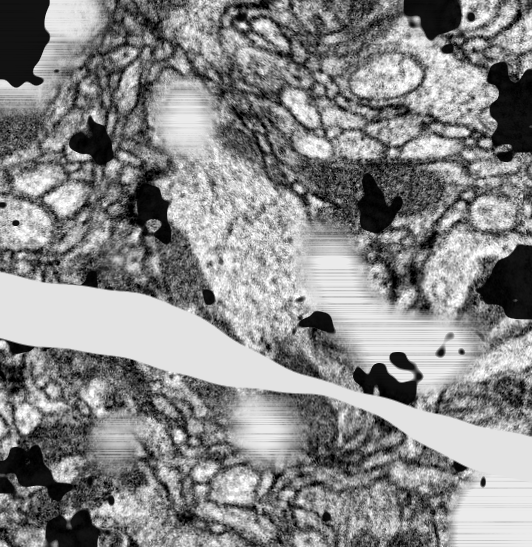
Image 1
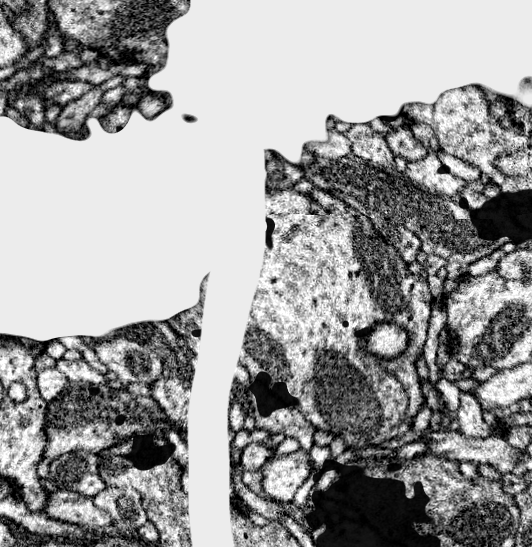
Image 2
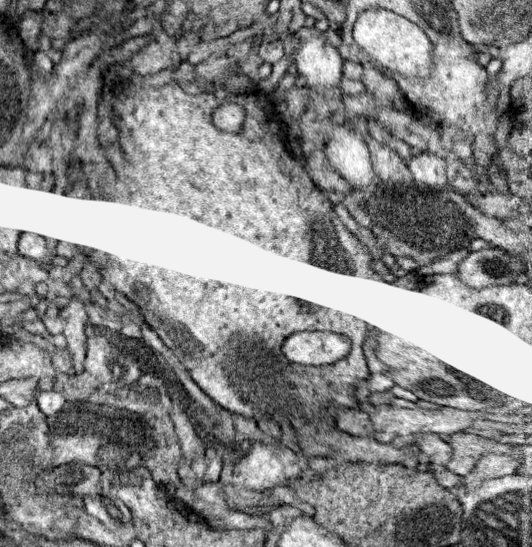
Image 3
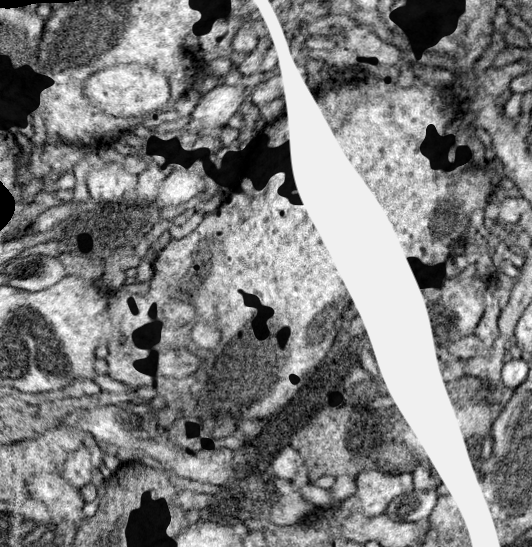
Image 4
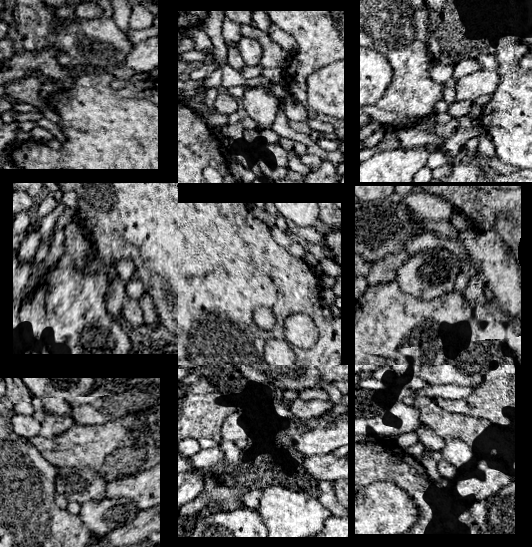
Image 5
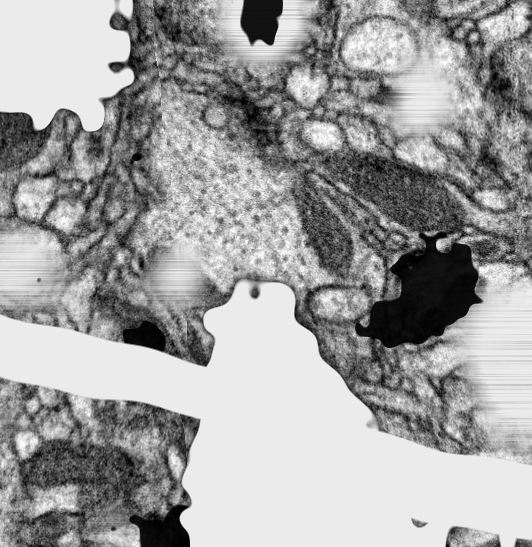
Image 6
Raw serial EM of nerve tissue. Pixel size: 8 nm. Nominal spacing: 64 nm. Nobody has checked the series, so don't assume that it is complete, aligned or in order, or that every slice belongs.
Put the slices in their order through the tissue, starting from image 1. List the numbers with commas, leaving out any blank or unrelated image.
1, 2, 6, 3, 4, 5

